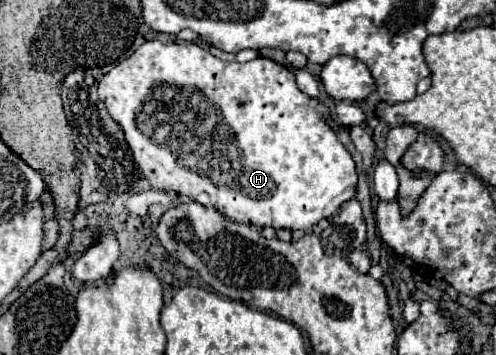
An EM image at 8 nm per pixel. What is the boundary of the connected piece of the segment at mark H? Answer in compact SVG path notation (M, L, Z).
M145 41L133 55L126 56L117 63L115 69L103 75L103 79L97 85L99 99L109 109L111 117L121 125L125 133L125 141L131 149L133 162L145 179L161 191L175 191L183 197L195 199L199 193L207 193L211 197L211 205L221 211L225 217L237 223L249 223L255 227L273 227L273 229L309 229L319 219L331 217L345 201L355 197L357 191L357 171L351 155L345 151L333 129L325 123L325 117L329 115L329 109L317 101L307 97L297 89L295 77L289 69L283 65L257 57L249 63L225 63L217 57L213 57L207 49L199 47L197 43L159 43L159 41Z

